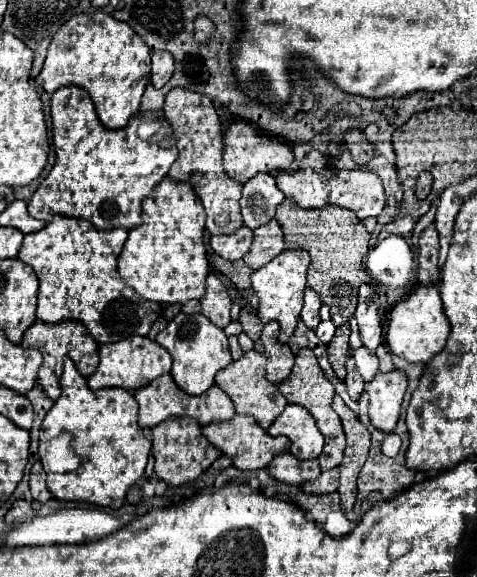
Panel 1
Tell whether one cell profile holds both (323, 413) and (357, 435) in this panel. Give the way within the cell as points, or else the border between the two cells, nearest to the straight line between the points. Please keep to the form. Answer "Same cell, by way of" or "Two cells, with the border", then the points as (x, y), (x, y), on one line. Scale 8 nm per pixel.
Two cells, with the border (336, 395), (333, 398), (332, 407), (339, 415), (346, 436), (344, 458), (339, 467)

